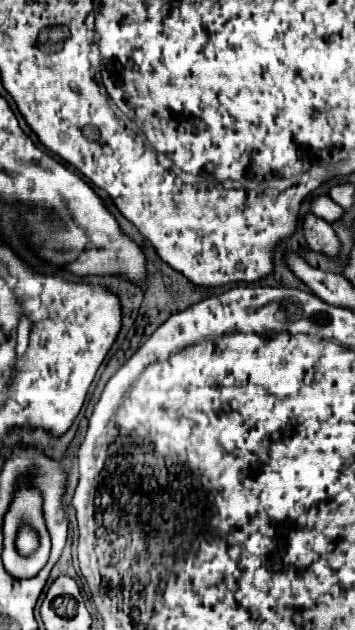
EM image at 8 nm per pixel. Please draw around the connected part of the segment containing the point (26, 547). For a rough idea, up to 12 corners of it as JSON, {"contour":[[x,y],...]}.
{"contour":[[28,523],[20,525],[16,549],[30,555],[40,545],[38,533]]}

